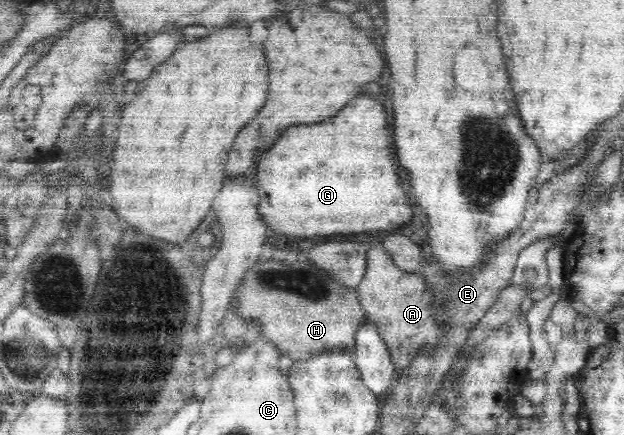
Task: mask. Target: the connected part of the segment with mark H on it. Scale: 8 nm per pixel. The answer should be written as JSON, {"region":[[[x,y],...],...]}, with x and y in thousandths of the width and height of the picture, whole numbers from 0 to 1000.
{"region":[[[438,593],[431,595],[428,607],[417,598],[393,625],[367,708],[377,710],[377,720],[391,729],[394,743],[404,733],[415,738],[418,772],[438,786],[452,816],[462,816],[470,828],[502,823],[502,816],[524,807],[566,805],[571,766],[590,738],[571,664],[534,646],[534,637],[527,637],[527,630],[521,630],[511,614],[438,602]]]}

